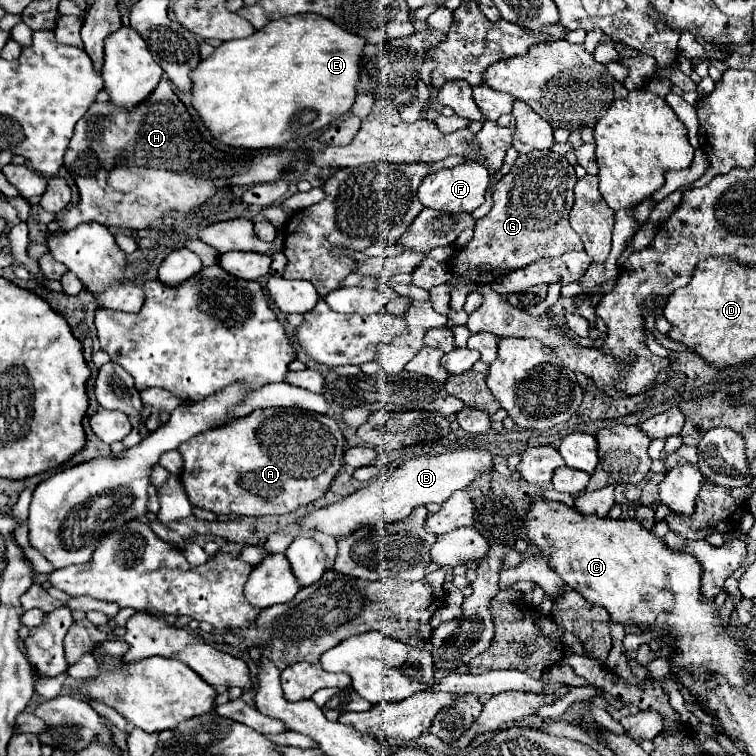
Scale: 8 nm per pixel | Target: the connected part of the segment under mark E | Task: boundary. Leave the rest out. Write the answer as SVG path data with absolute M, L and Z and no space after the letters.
M298 14L270 22L262 30L242 40L224 42L214 54L202 60L190 74L192 106L198 112L212 138L234 148L266 150L282 148L290 140L306 140L332 120L346 114L356 98L356 82L360 80L360 52L364 38L348 34L328 18L316 14Z

